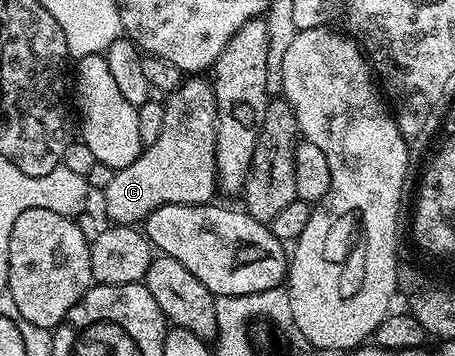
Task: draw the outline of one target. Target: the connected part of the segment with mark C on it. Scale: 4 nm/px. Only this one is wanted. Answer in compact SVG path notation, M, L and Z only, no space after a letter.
M189 77L185 84L178 91L173 91L169 95L169 99L164 100L163 106L169 110L169 123L173 123L173 131L177 131L177 127L181 127L181 135L165 135L165 139L159 139L154 143L150 143L153 149L153 155L189 155L189 167L145 167L145 159L139 157L131 165L126 167L118 167L112 172L113 175L109 179L109 184L105 187L105 211L110 215L112 222L117 225L137 225L146 220L148 216L159 206L165 206L168 203L180 204L208 204L214 197L213 191L218 190L217 186L217 166L215 165L215 129L217 128L217 106L215 105L215 97L213 96L213 84L205 77Z

